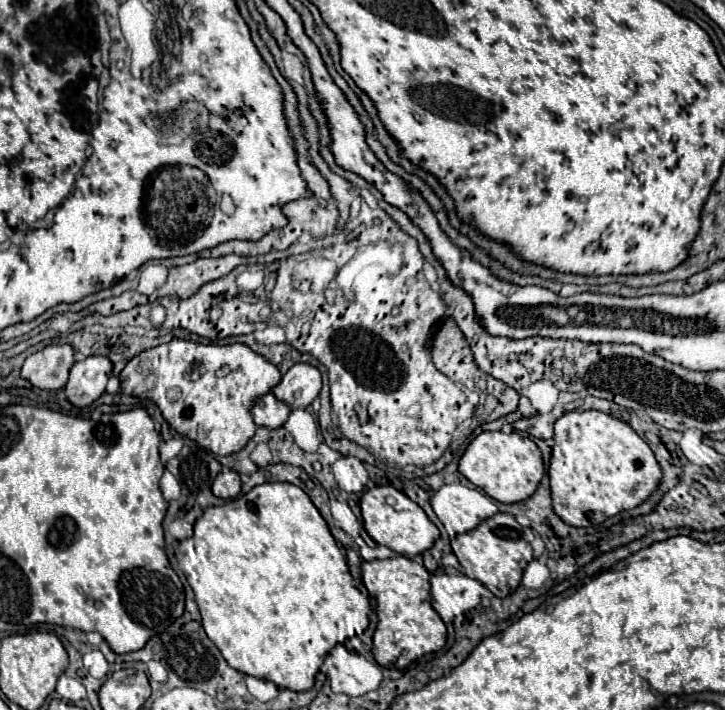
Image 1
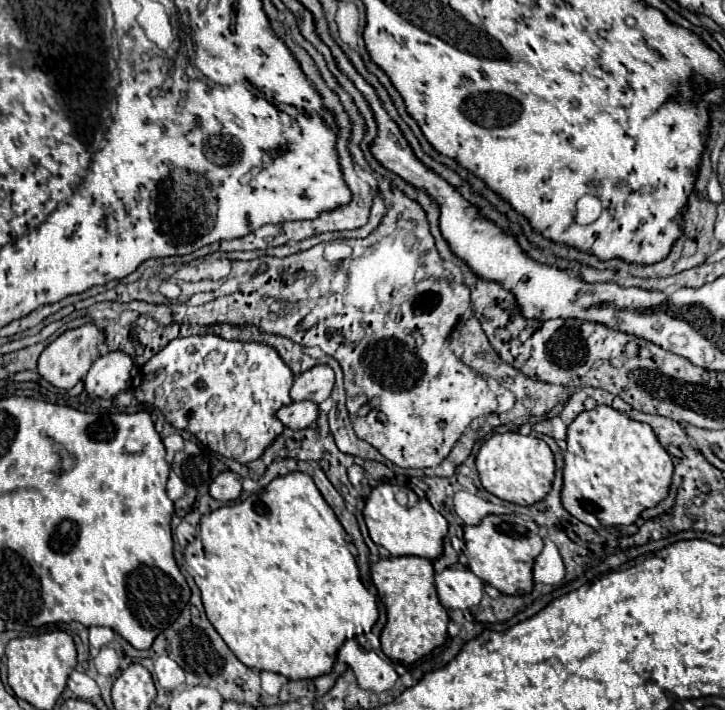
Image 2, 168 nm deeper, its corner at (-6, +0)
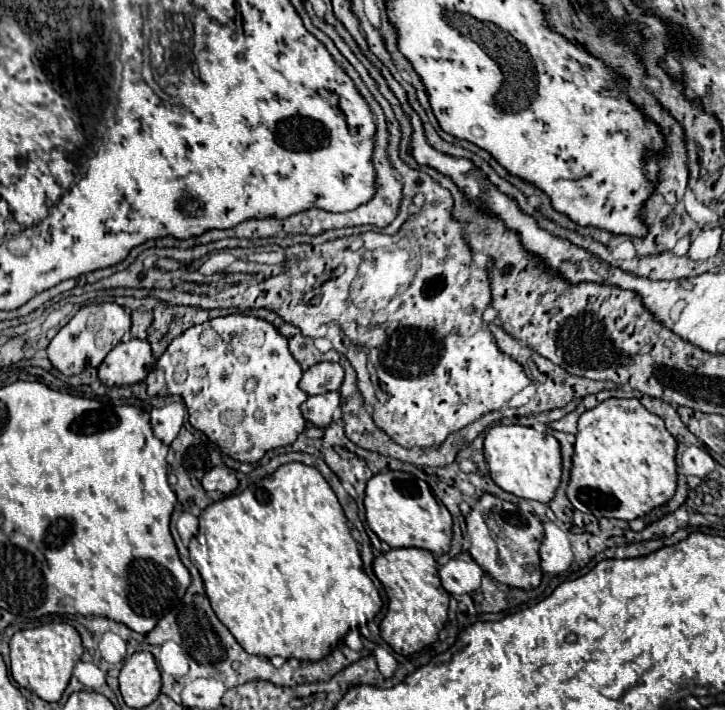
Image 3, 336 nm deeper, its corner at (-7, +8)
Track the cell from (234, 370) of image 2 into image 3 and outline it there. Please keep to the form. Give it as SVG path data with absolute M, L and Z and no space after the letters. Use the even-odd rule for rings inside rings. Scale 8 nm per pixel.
M230 314L196 324L176 336L148 372L146 386L148 396L180 396L188 408L188 420L196 430L204 432L230 458L254 464L268 450L292 444L304 430L306 420L300 414L300 404L308 396L298 388L300 378L302 368L288 352L288 340L268 320Z

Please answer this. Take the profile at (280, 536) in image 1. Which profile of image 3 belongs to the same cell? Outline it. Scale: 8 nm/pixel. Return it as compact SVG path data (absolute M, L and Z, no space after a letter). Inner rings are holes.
M300 462L284 464L274 474L250 484L244 492L230 494L214 504L210 504L208 508L204 508L199 516L198 534L188 545L188 550L190 560L198 568L200 576L204 580L205 592L210 598L214 614L232 632L236 642L248 654L254 654L254 656L266 656L266 658L282 656L286 660L296 658L300 662L318 662L320 658L328 656L351 629L359 628L373 620L382 608L382 600L380 600L380 594L378 594L374 582L362 570L358 544L350 536L350 528L346 526L346 516L342 512L342 506L340 506L336 494L332 492L328 482L324 480L324 476L316 468L300 464Z

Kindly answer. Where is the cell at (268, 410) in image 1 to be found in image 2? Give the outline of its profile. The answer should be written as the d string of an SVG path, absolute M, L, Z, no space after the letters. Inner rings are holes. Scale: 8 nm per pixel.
M293 402L289 406L283 406L277 412L279 420L291 428L291 430L303 430L309 428L319 418L319 406L315 402Z

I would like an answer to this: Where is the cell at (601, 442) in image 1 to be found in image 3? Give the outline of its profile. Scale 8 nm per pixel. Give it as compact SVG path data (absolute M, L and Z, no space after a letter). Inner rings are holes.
M608 398L596 408L586 410L578 420L578 432L574 442L570 484L566 496L570 504L596 518L620 518L634 520L648 514L652 508L666 504L676 492L676 440L664 428L662 418L650 414L636 398Z

